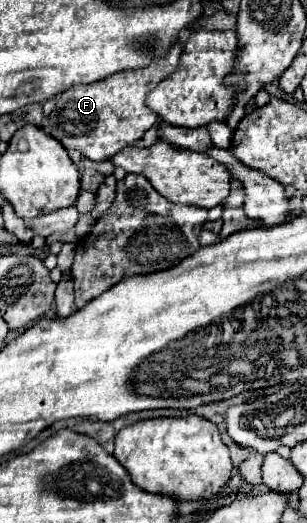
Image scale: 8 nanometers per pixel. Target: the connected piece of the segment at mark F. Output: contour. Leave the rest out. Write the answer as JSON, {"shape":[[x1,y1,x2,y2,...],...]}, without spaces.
{"shape":[[175,43,169,53,145,69,121,71,107,79,89,85,75,85,57,97,57,105,47,119,49,135,61,141,69,151,79,151,91,161,107,161,123,147,133,145,157,121,157,115,145,105,145,97,163,79,167,79,181,55,181,45]]}

